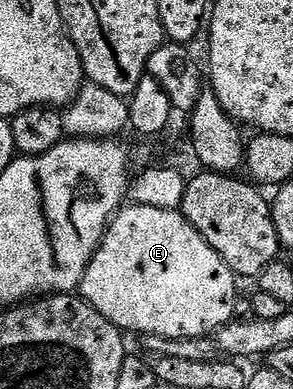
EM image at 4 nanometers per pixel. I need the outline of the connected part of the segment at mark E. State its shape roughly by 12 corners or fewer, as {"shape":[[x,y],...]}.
{"shape":[[131,203],[80,295],[127,333],[235,319],[234,269],[181,211]]}

